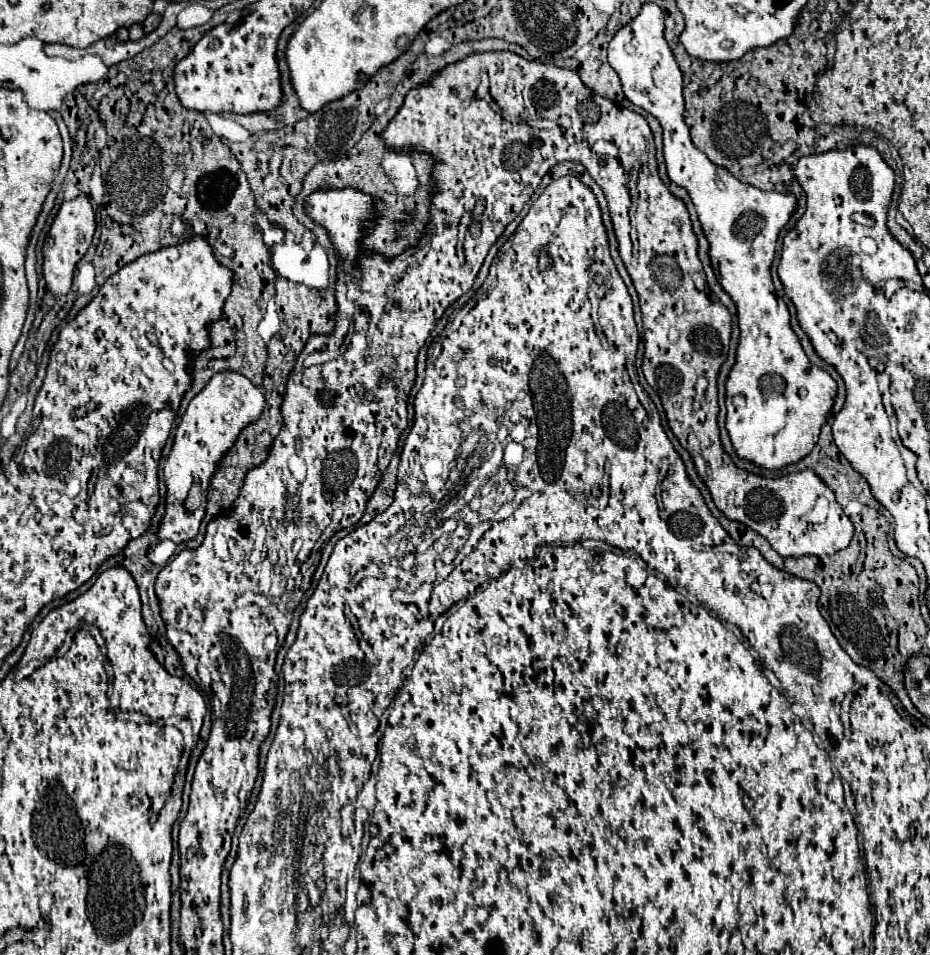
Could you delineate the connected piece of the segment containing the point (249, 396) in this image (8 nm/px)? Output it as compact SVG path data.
M236 371L216 373L206 383L206 387L190 401L176 429L172 451L164 463L164 481L166 481L168 491L166 491L166 513L156 531L158 539L172 539L174 543L182 543L198 535L198 527L204 517L206 501L194 513L188 513L184 509L184 499L188 495L188 489L194 483L198 483L202 488L202 493L206 493L210 485L210 477L214 475L220 459L234 445L238 433L248 423L260 417L262 409L264 409L262 391L252 381L248 381L244 375Z

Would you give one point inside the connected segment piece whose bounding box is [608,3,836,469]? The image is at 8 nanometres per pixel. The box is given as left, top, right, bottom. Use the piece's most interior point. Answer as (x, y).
(787, 400)

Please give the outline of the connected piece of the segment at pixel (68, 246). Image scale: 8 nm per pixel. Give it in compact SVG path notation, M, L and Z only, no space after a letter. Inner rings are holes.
M78 195L72 201L64 201L60 205L60 211L46 235L44 247L42 247L42 255L44 255L44 263L42 263L42 275L46 279L46 287L54 297L62 297L70 291L72 287L72 277L74 277L74 269L76 263L84 257L86 249L92 243L92 235L96 229L96 221L94 221L94 211L90 205L90 199L86 195Z

